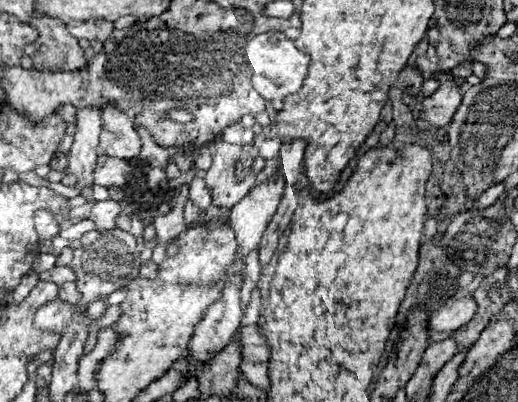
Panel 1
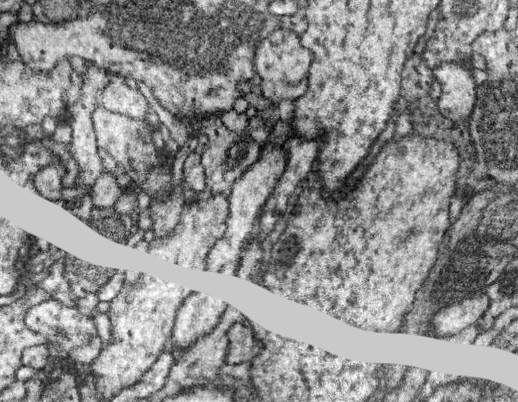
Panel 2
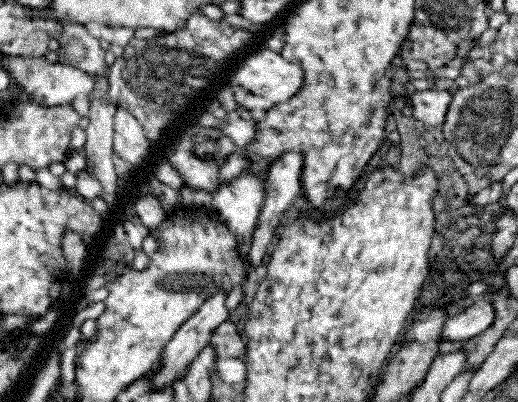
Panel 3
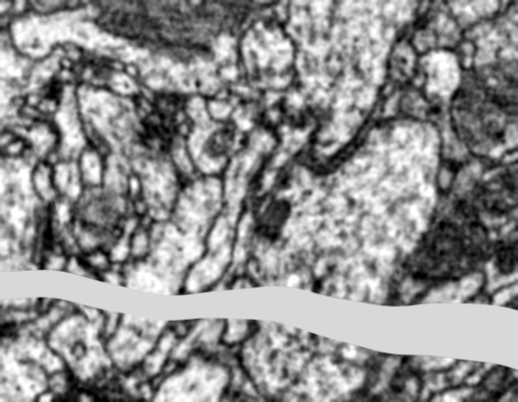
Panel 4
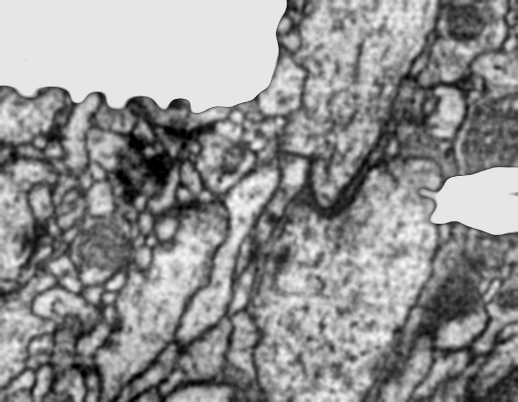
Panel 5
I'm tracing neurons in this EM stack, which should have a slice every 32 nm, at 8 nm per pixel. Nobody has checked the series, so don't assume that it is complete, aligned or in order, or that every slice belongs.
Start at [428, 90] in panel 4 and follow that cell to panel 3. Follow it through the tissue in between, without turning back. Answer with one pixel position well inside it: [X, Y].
[428, 109]

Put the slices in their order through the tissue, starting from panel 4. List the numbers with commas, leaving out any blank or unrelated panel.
4, 2, 5, 1, 3

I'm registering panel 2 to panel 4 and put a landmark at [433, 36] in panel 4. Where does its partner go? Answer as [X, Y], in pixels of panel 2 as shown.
[444, 46]

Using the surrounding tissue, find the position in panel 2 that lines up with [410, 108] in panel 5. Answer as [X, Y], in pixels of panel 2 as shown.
[417, 91]

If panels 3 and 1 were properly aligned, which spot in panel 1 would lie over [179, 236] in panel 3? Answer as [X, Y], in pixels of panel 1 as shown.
[189, 244]

